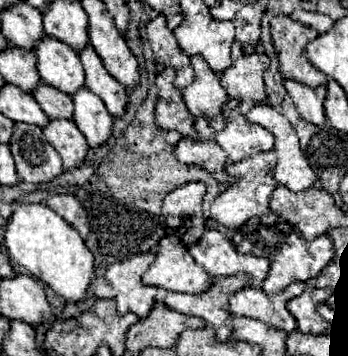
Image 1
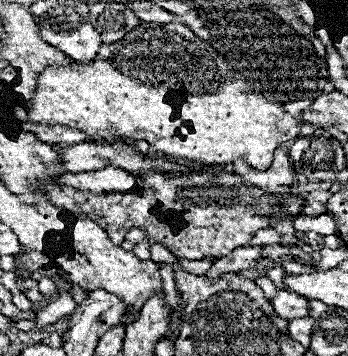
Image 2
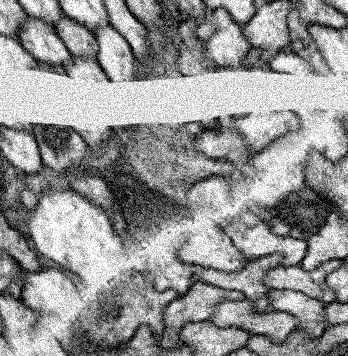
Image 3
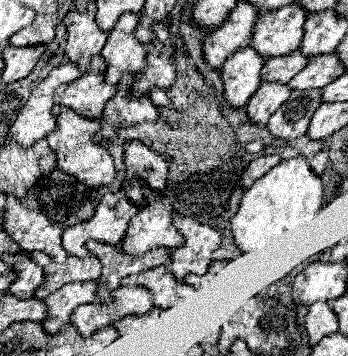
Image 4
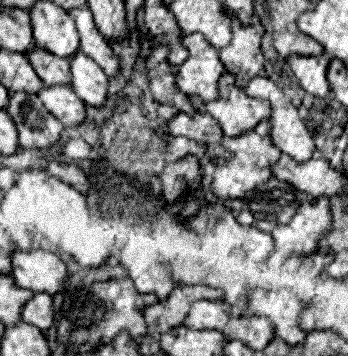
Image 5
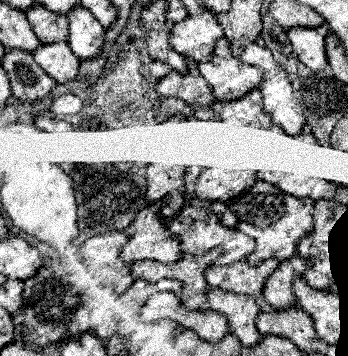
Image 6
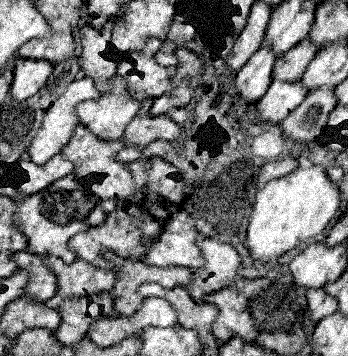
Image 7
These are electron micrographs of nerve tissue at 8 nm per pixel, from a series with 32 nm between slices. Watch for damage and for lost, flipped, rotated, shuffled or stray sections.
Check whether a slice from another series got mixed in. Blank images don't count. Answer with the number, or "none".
2

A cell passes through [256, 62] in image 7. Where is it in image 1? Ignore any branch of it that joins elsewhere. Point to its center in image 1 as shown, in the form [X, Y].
[92, 118]

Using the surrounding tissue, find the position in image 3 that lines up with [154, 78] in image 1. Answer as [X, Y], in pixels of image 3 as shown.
[179, 27]

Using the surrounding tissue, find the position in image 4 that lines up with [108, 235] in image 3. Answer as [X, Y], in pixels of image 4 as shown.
[242, 213]

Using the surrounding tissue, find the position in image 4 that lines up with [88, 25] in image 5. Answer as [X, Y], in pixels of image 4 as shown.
[242, 14]

